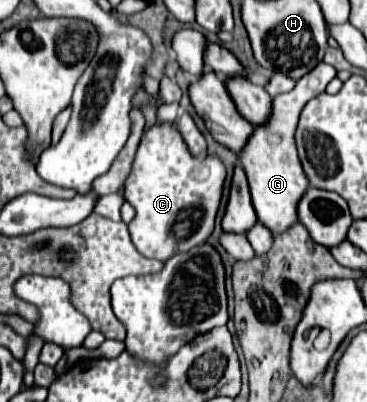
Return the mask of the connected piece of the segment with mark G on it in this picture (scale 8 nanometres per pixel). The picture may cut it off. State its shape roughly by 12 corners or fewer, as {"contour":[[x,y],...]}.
{"contour":[[320,62],[274,98],[240,154],[258,220],[284,234],[310,188],[296,150],[308,100],[336,68]]}

